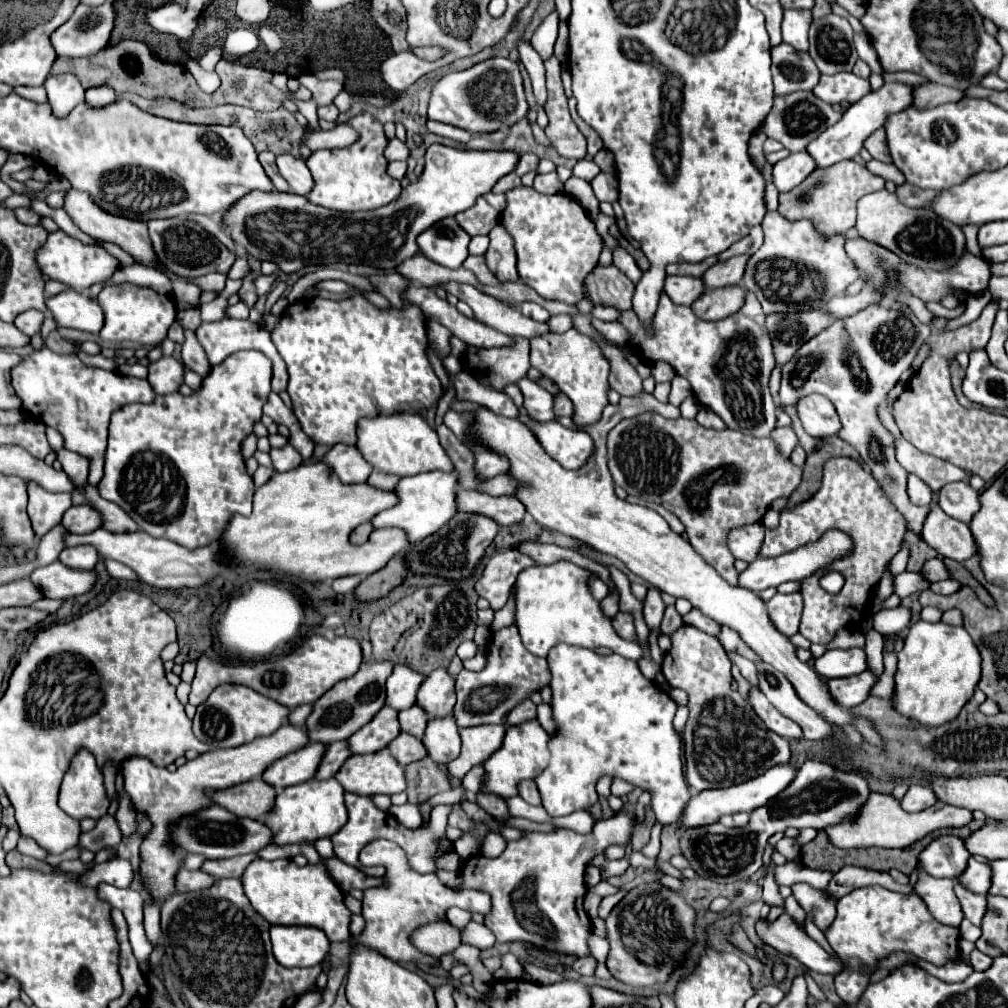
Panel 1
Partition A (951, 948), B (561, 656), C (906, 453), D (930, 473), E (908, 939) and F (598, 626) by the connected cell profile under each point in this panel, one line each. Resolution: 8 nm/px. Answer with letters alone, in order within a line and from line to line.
A E
B
C D
F

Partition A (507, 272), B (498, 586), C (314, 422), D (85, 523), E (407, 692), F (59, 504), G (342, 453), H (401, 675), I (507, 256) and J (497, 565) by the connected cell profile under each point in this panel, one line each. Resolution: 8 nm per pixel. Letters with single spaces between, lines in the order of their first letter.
A I
B J
C
D
E H
F
G

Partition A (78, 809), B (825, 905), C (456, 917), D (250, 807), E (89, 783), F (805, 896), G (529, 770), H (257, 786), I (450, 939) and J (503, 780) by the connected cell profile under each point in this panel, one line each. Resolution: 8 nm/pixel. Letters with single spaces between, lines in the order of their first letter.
A E
B F
C
D H
G J
I

